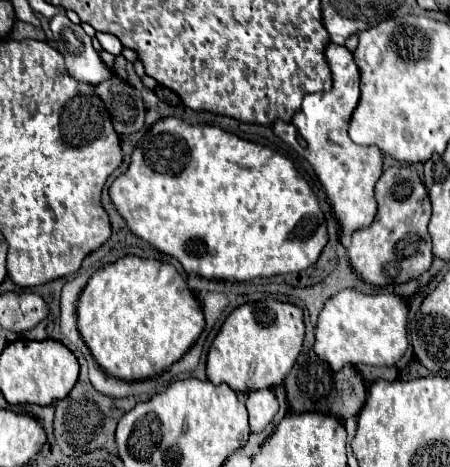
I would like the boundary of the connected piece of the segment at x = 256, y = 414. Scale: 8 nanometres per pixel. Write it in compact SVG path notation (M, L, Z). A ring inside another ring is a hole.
M270 388L248 392L246 408L250 414L250 430L262 432L278 412L278 400Z

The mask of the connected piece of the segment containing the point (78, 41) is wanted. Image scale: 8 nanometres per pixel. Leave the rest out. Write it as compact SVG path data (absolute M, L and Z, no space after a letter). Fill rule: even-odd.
M56 14L50 20L50 28L54 34L56 50L66 60L66 68L86 84L100 84L110 78L110 70L102 64L98 52L92 48L90 36L82 30L80 24L72 24L64 14Z

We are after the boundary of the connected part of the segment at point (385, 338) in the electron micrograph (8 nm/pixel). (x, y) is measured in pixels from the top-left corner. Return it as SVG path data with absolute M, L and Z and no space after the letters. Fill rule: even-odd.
M346 288L334 294L322 308L316 326L314 352L326 360L332 370L344 364L394 366L408 348L408 306L396 294L362 294L356 288Z

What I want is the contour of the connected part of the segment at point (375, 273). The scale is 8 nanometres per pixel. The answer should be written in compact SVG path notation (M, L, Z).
M392 166L384 170L376 182L376 200L378 214L374 222L368 228L352 234L352 242L348 246L352 270L364 282L374 286L402 284L418 278L434 260L432 240L428 234L432 204L418 170L414 166Z

